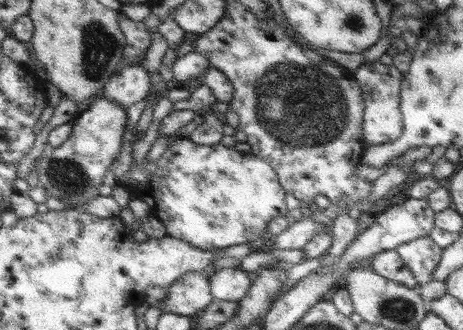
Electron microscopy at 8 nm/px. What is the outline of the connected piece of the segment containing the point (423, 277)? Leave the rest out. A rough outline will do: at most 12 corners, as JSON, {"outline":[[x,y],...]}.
{"outline":[[427,237],[395,247],[416,286],[433,280],[442,249]]}

